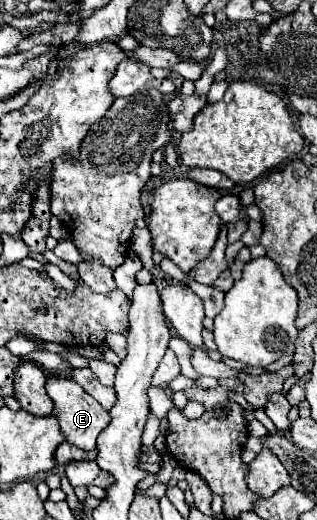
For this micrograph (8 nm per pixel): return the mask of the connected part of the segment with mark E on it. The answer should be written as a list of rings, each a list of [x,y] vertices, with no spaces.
[[[53,371],[53,375],[47,375],[47,395],[55,405],[53,411],[59,417],[61,433],[65,435],[65,439],[85,451],[95,449],[99,433],[105,429],[105,425],[109,425],[109,411],[105,411],[85,389],[81,389],[81,385],[65,377],[61,371]]]

